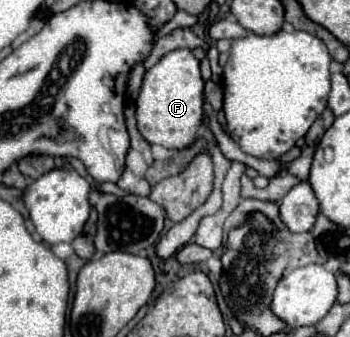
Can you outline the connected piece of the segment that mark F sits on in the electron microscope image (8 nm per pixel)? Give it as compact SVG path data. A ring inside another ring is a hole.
M188 48L172 50L144 74L142 88L136 98L138 130L150 144L160 144L164 148L176 150L188 148L188 144L196 140L196 132L202 124L202 106L204 80L200 76L200 62Z

